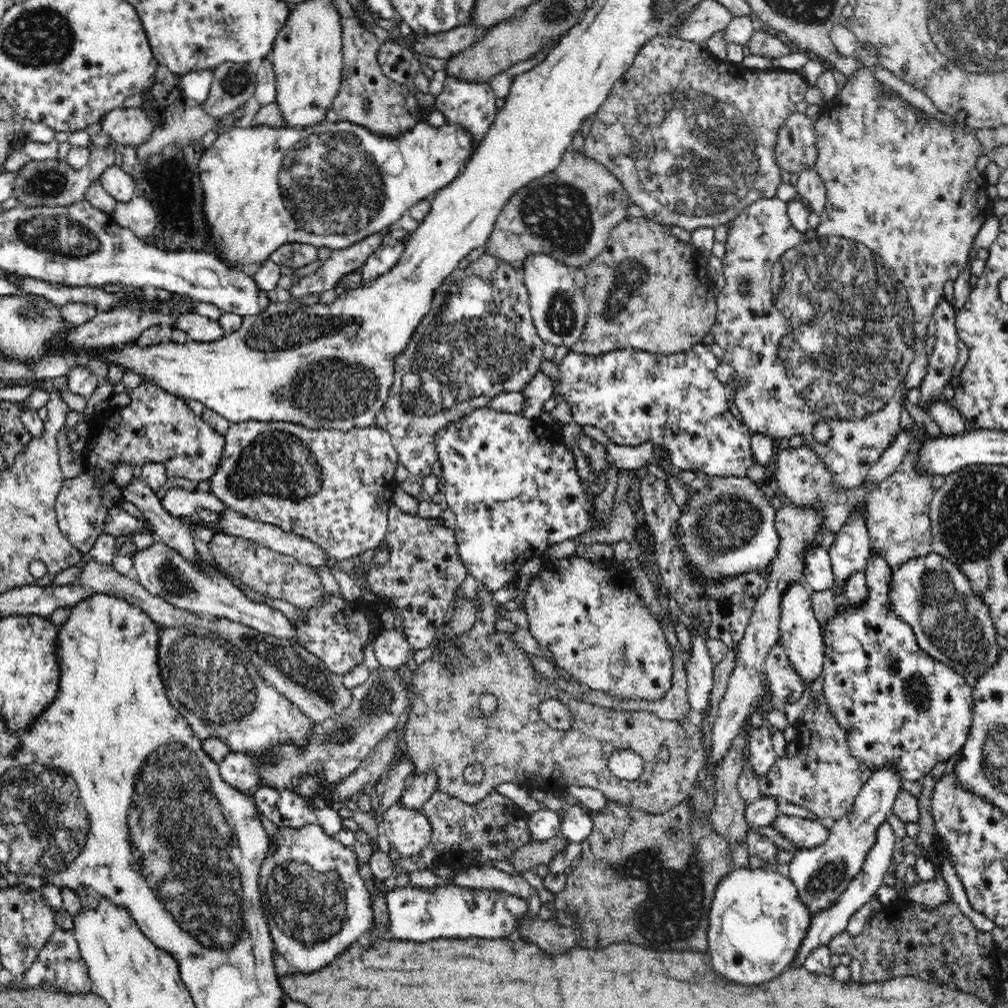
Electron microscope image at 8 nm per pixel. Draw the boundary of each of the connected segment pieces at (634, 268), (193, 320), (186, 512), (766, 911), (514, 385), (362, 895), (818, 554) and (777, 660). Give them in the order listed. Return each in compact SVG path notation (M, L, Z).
M627 216L622 222L618 222L612 230L610 236L606 240L607 244L604 251L590 260L590 264L586 265L585 270L588 283L583 288L586 301L588 302L589 310L587 322L584 328L582 337L569 347L569 351L574 351L580 355L601 355L614 349L638 349L639 351L650 352L654 354L686 352L692 348L694 344L702 343L702 338L711 332L712 326L715 324L717 316L717 288L713 281L708 276L709 256L703 256L698 249L695 249L691 243L683 243L678 241L670 231L670 225L660 224L648 217L632 217Z
M183 312L173 329L182 330L190 341L196 342L212 342L226 335L218 320L210 320L196 312Z
M179 487L168 489L162 498L162 508L175 517L196 515L199 508L208 508L212 512L224 512L227 508L222 500L217 499L210 491L186 491Z
M749 867L733 869L721 883L717 884L709 912L707 930L709 947L706 952L710 955L714 972L726 976L728 980L734 980L736 984L746 984L746 986L773 980L787 968L791 968L790 964L805 939L812 916L812 912L809 912L801 900L800 893L790 878L768 867L754 868L754 870Z
M486 253L478 258L475 262L465 262L458 266L452 275L450 275L444 284L438 288L434 294L434 302L426 316L421 320L420 325L416 328L414 335L410 339L409 345L397 356L394 362L394 378L393 386L390 390L388 400L385 401L383 410L388 419L387 431L389 432L393 445L397 450L400 464L403 464L410 477L421 480L425 476L432 474L432 464L436 462L438 451L435 450L434 436L438 434L438 430L444 428L454 421L470 414L477 408L485 407L498 395L504 392L521 392L527 384L533 379L533 376L540 371L540 364L543 360L542 350L544 350L545 342L537 336L535 327L531 317L529 305L529 293L526 286L518 278L518 272L512 268L510 264L498 257L492 257Z
M306 824L298 830L277 828L275 843L268 837L268 846L258 888L262 914L266 917L275 949L286 957L290 966L296 966L300 972L318 972L352 944L362 942L363 936L376 927L371 907L374 894L359 874L357 854L353 847L346 847L337 838L328 836L318 824Z
M814 545L809 548L808 555L805 556L803 574L806 577L806 582L812 586L812 590L815 592L833 588L835 580L831 558L824 547Z
M779 643L770 650L766 657L764 681L771 694L784 700L787 706L796 704L806 691L805 682L796 673L785 650Z

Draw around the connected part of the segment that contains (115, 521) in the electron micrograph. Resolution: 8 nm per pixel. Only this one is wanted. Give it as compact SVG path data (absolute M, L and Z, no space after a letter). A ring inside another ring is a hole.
M118 505L106 510L104 529L105 534L113 535L117 539L130 538L132 534L140 534L140 532L154 535L153 526L147 518L138 520Z

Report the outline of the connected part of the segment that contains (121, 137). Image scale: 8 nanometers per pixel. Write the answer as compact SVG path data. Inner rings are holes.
M141 107L114 108L102 116L101 132L108 134L121 148L140 146L152 136L154 128L160 124L152 123L148 113Z

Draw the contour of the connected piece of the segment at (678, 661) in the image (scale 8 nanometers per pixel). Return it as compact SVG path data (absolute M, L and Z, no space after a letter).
M666 617L664 619L665 628L664 635L665 639L668 640L668 645L670 650L675 652L673 656L673 680L672 687L670 690L661 698L655 701L650 700L614 700L614 696L602 696L602 692L598 692L598 696L594 696L594 692L590 692L590 688L582 688L582 684L578 684L575 681L566 681L564 679L554 679L551 680L551 683L555 683L558 687L569 694L574 696L574 699L580 699L591 703L592 705L598 705L605 708L613 708L615 710L626 710L626 711L649 711L653 712L656 716L660 718L664 718L666 720L682 720L682 718L686 718L686 716L693 716L693 712L690 708L690 703L688 703L688 683L687 683L687 672L685 669L685 655L682 652L683 649L679 647L679 643L676 638L676 633L674 630L674 626L669 625L669 620Z

